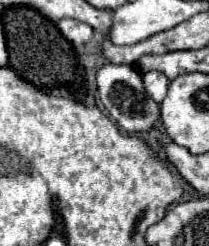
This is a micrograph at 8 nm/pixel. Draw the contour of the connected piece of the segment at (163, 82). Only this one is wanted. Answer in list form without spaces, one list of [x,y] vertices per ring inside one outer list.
[[[149,71],[149,73],[143,75],[143,83],[145,83],[147,93],[149,93],[157,103],[161,103],[163,97],[167,95],[169,79],[167,79],[163,73],[159,73],[159,71]]]

